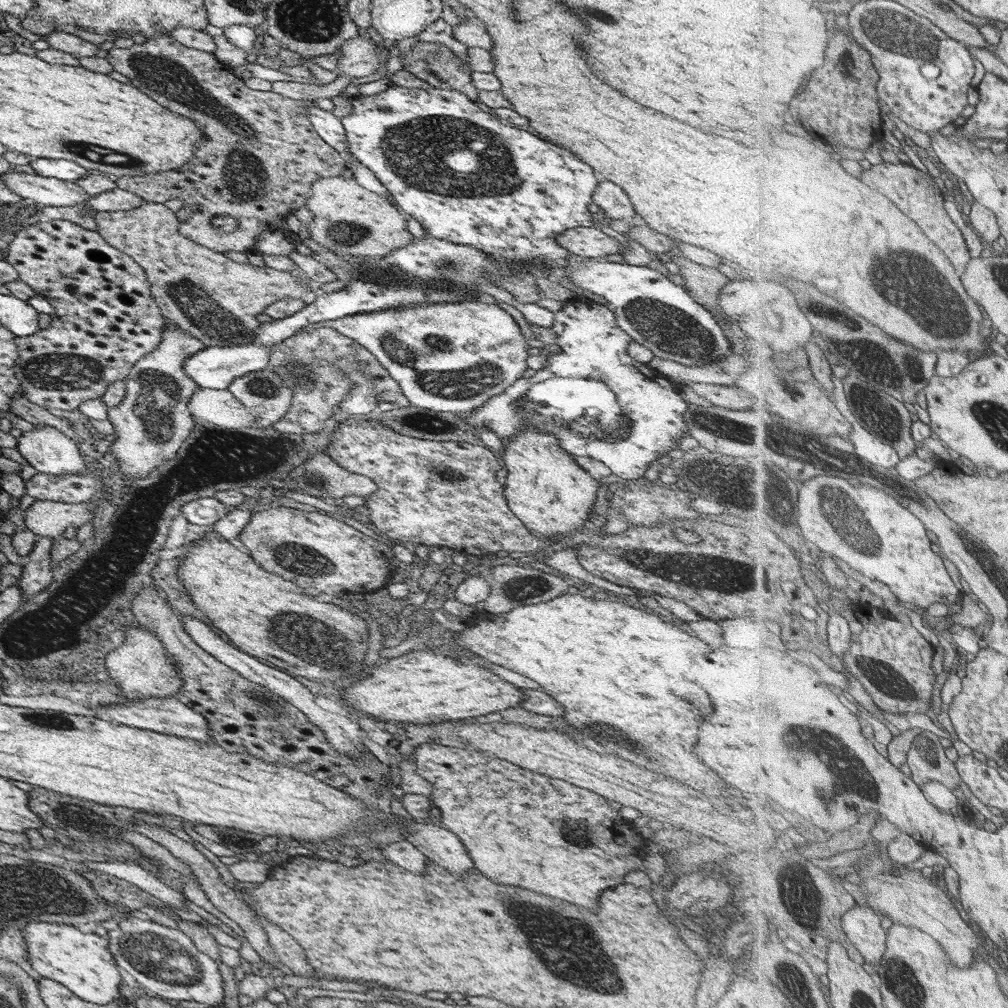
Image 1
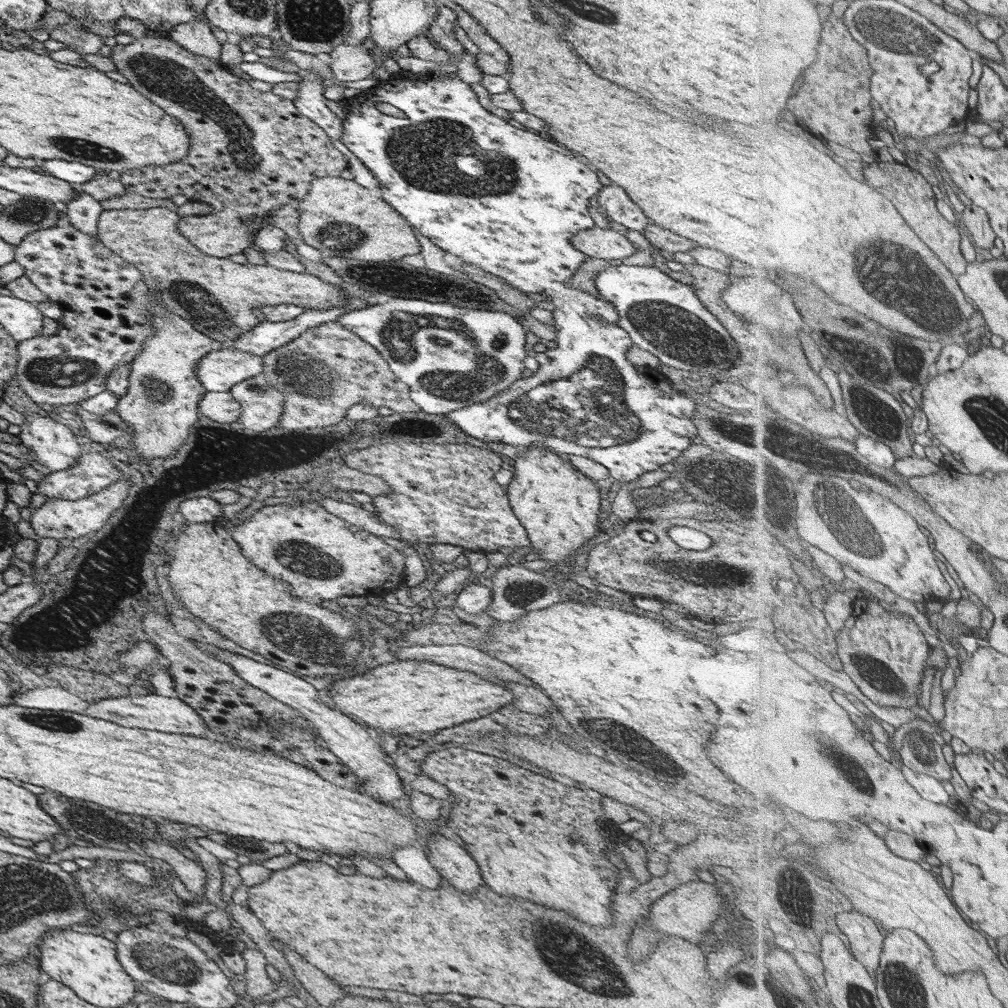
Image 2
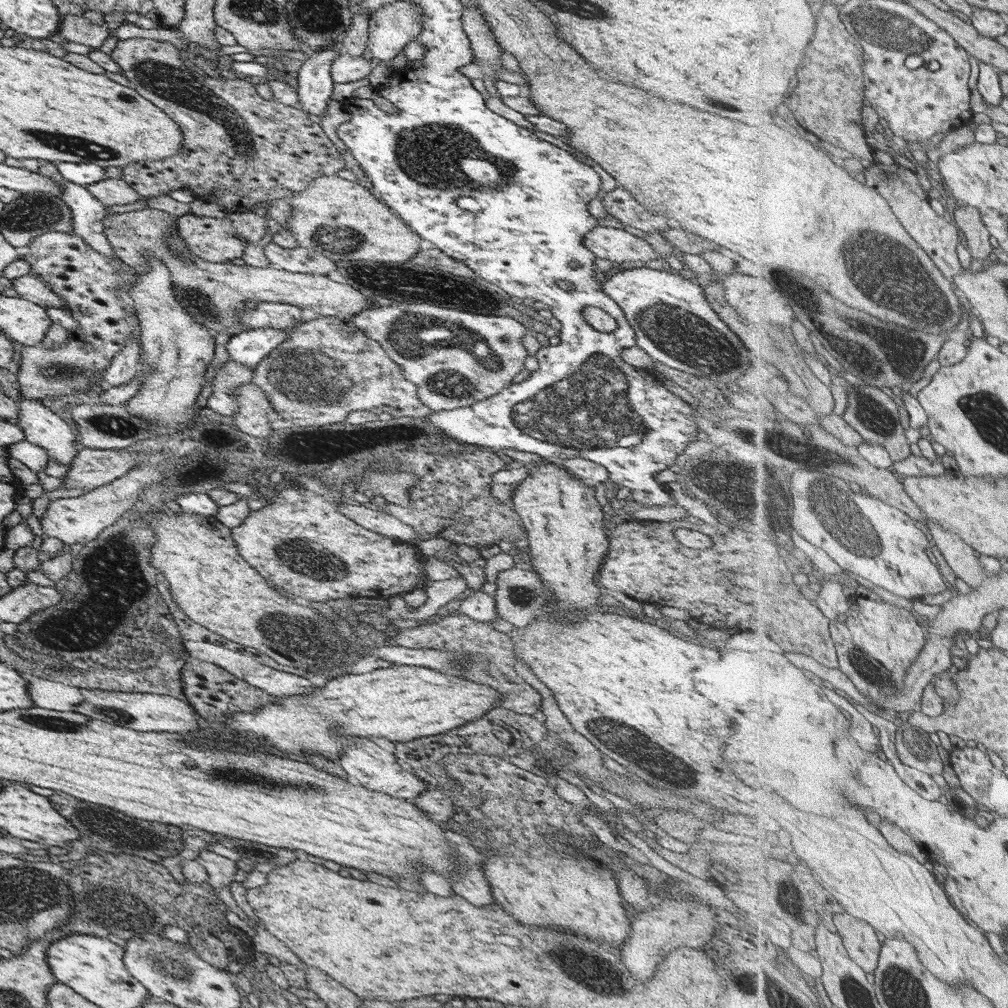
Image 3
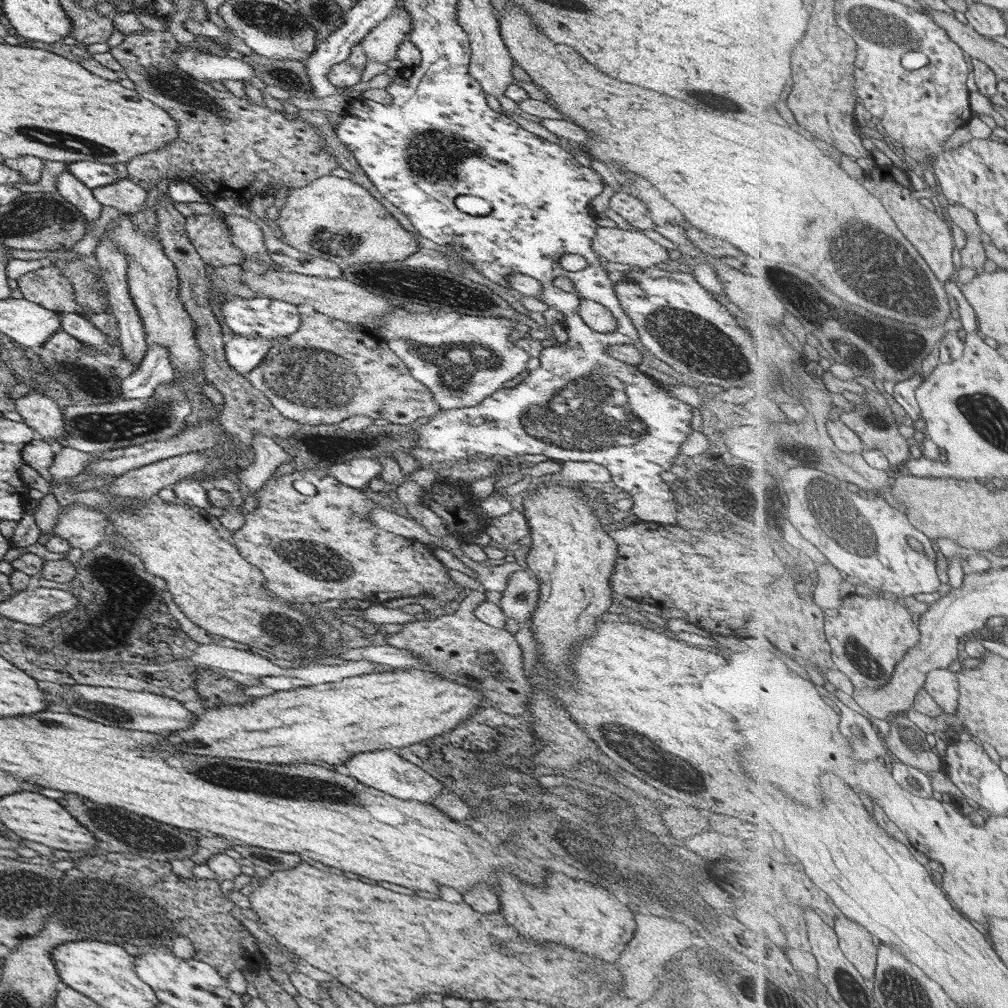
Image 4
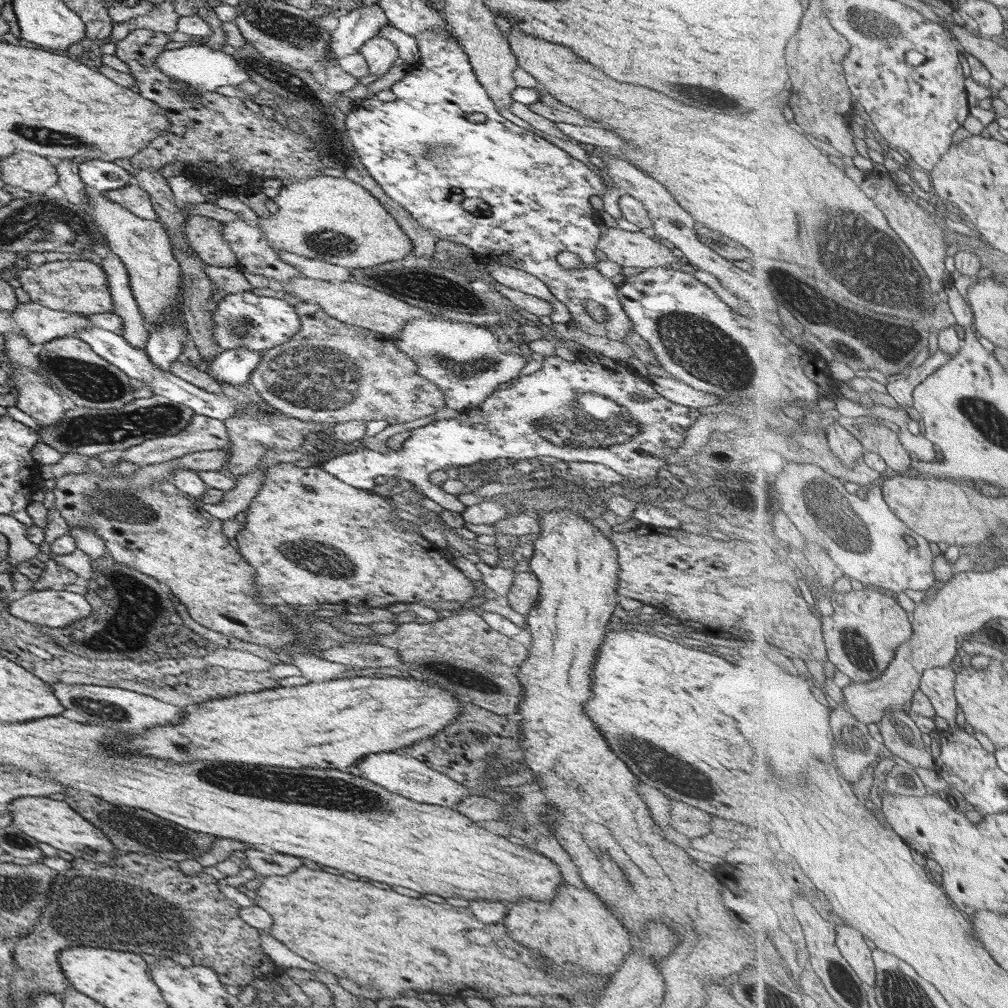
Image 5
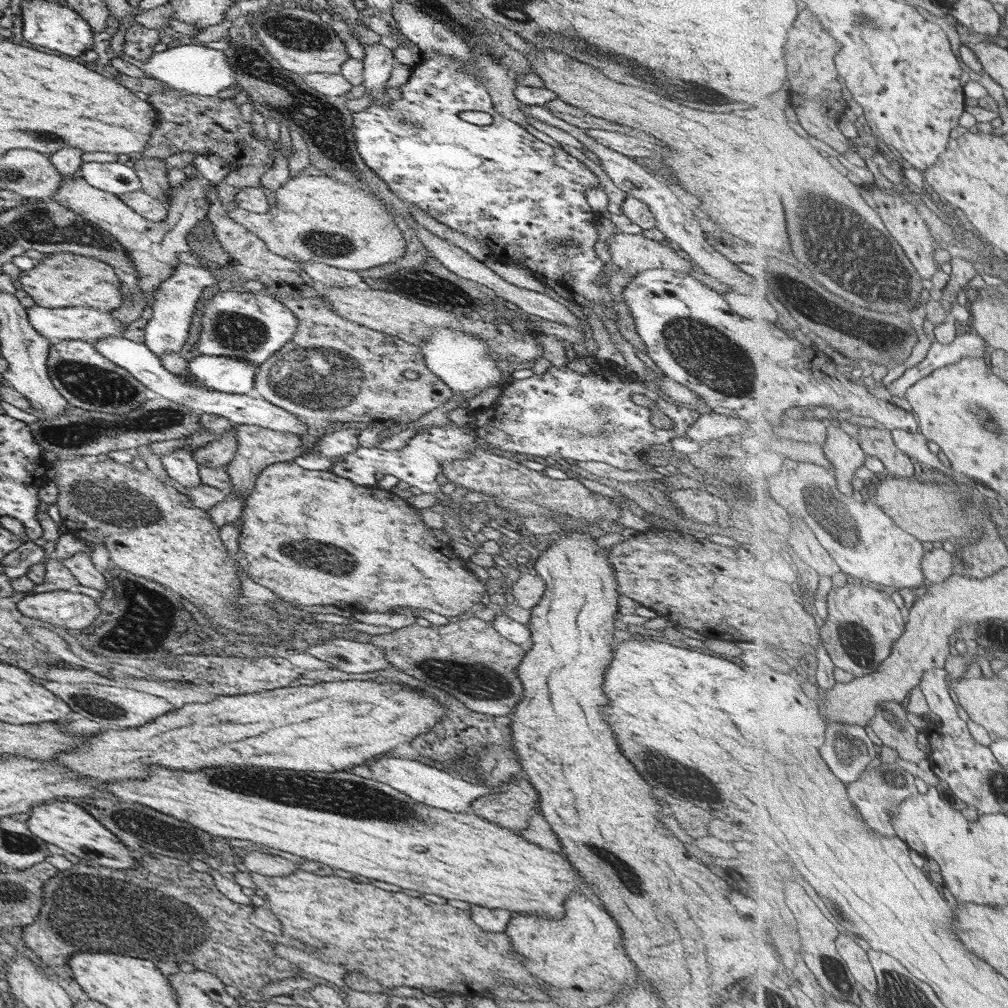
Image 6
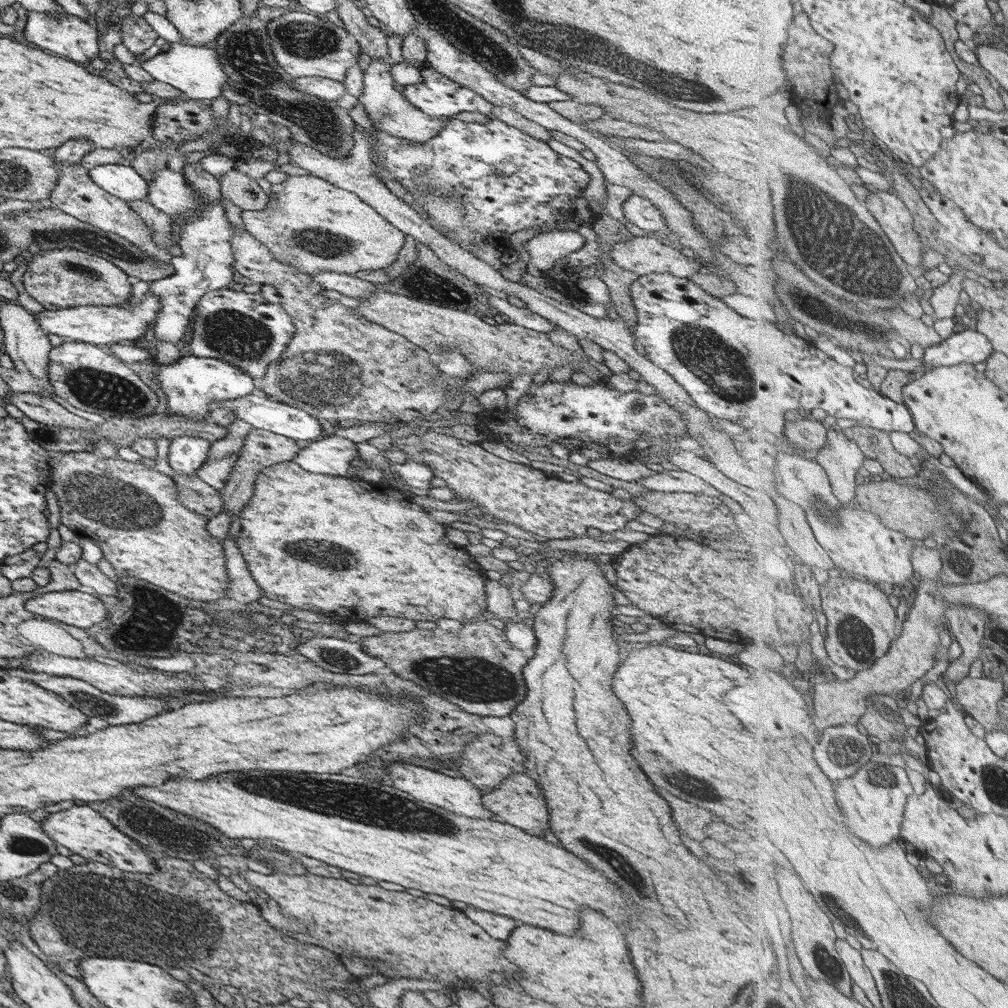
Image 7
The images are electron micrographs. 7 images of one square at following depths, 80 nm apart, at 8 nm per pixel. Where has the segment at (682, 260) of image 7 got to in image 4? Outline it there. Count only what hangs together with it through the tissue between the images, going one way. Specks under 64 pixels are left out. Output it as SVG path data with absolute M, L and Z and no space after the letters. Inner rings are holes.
M597 227L590 238L591 250L609 262L619 262L641 269L668 259L667 251L640 231Z

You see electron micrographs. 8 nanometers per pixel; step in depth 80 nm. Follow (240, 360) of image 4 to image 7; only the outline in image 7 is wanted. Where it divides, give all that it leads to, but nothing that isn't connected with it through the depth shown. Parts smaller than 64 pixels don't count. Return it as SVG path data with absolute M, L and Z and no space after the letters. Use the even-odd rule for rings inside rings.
M193 355L187 357L186 356L180 357L180 359L177 362L168 362L168 364L158 364L157 362L155 366L155 382L157 382L157 385L165 394L166 406L170 408L171 413L175 413L176 415L187 417L190 421L195 421L195 422L200 421L201 419L207 422L211 422L208 414L214 402L224 401L227 399L231 400L237 397L253 394L255 391L255 389L253 388L253 379L246 372L243 372L243 370L241 370L239 367L227 364L227 362L223 362L222 360L216 358L203 358L203 357L196 357Z

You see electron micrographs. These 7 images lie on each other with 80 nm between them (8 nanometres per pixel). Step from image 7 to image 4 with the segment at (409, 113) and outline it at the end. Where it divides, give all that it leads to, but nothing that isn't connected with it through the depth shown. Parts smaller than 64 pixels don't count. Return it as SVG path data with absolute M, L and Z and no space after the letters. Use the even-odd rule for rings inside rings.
M392 10L383 22L377 24L377 28L361 40L361 50L366 59L386 65L395 59L401 39L408 39L413 33L413 23L405 20L405 14Z

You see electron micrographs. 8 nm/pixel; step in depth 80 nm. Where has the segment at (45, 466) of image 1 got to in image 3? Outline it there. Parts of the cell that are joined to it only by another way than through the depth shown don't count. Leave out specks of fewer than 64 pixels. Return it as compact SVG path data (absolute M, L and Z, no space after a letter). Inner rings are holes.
M23 398L17 402L19 406L17 425L23 431L24 440L40 446L48 460L56 460L59 464L70 464L79 449L77 436L73 434L63 419L43 407L42 403L43 401L39 399Z

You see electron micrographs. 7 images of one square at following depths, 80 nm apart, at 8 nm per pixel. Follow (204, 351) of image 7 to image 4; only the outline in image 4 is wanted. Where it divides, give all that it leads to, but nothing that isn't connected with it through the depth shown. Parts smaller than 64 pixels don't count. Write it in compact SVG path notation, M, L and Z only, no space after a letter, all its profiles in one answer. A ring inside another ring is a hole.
M264 297L230 298L221 306L221 312L223 316L221 322L229 327L228 331L233 337L263 337L264 340L273 339L279 342L294 333L300 325L300 315L295 305Z

